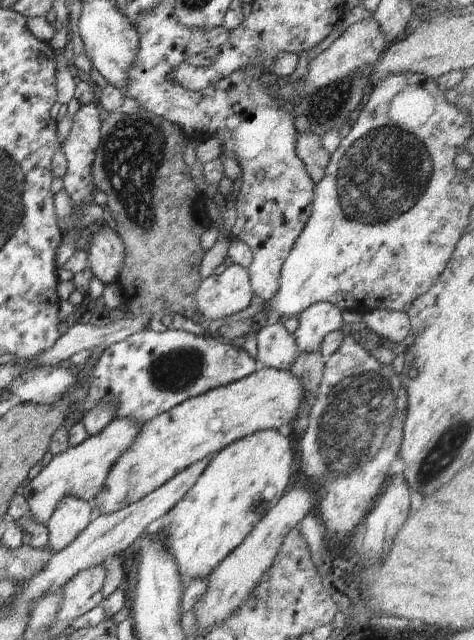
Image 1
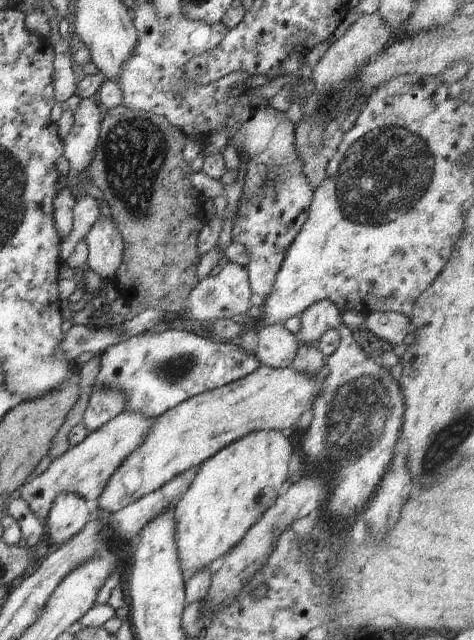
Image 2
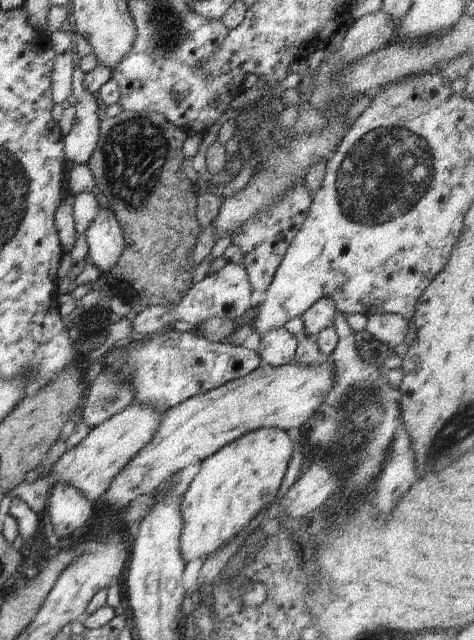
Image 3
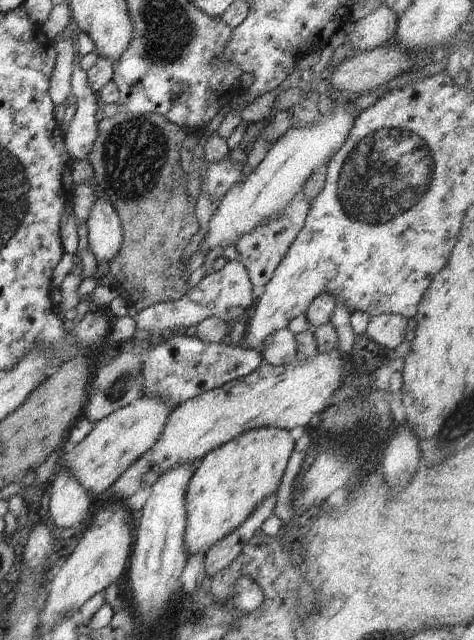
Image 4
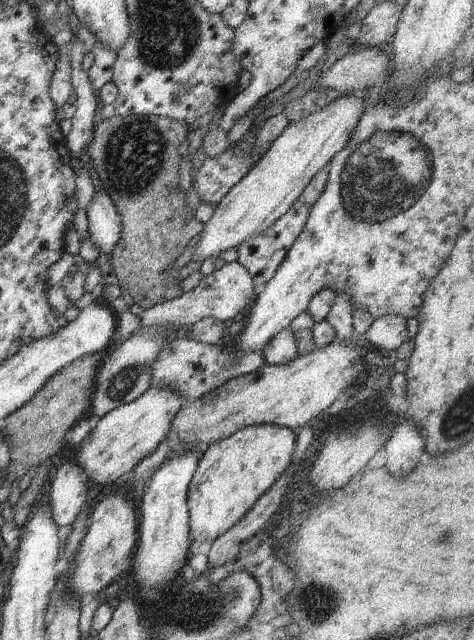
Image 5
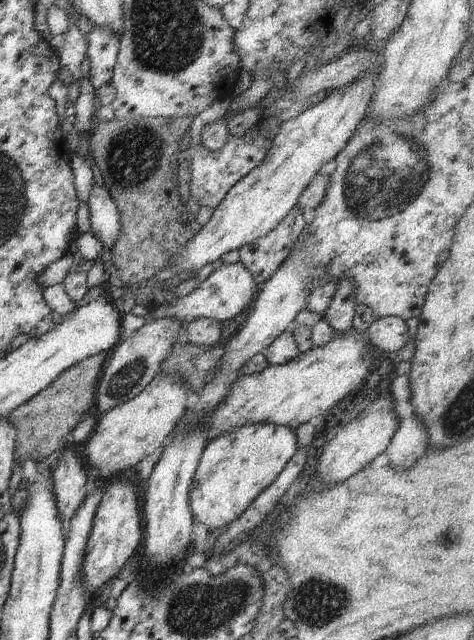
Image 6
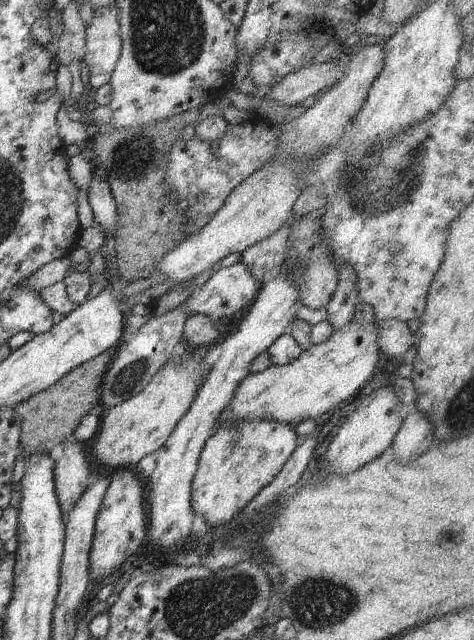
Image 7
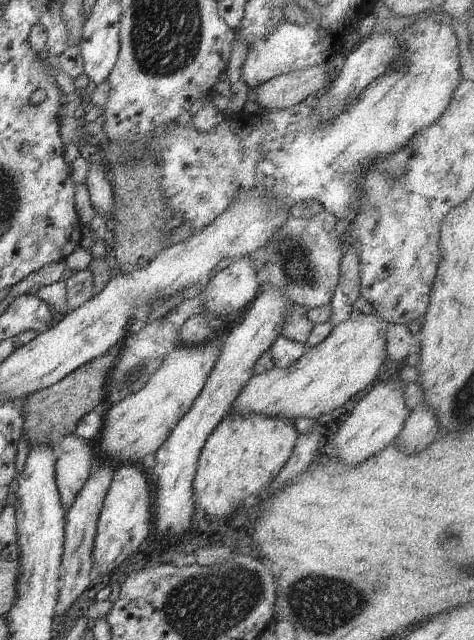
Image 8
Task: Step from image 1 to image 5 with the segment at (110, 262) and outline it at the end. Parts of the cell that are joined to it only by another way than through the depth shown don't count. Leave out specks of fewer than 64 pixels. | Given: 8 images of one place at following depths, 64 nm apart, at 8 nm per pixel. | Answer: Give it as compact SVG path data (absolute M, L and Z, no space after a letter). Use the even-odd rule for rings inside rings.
M98 191L87 208L88 234L99 252L112 254L120 240L121 218L110 196Z

